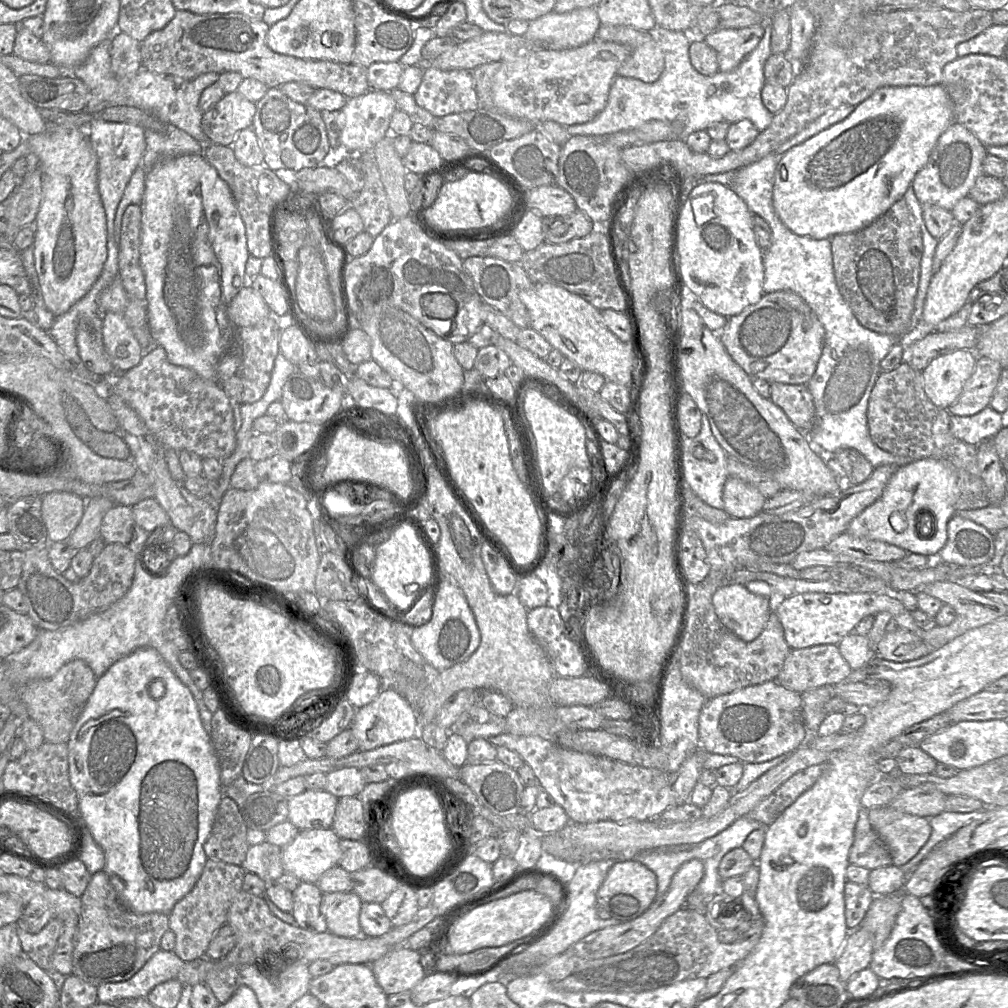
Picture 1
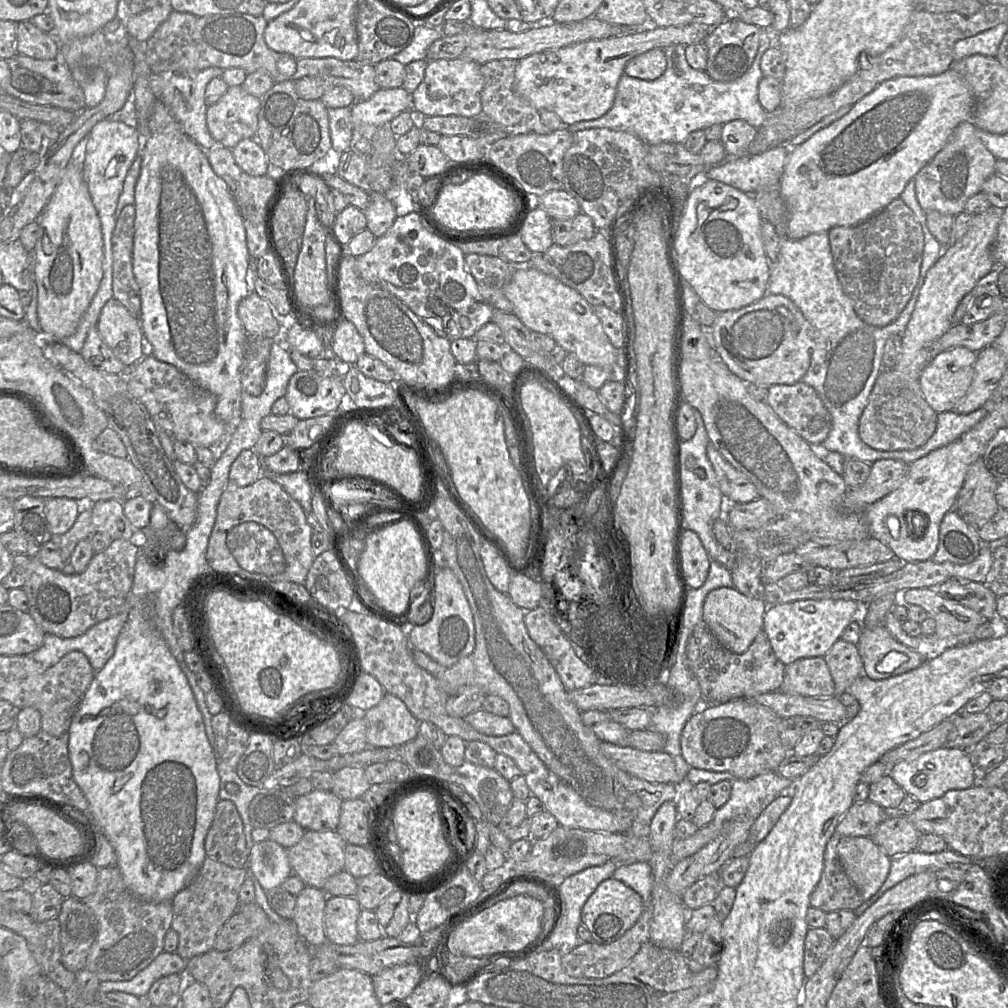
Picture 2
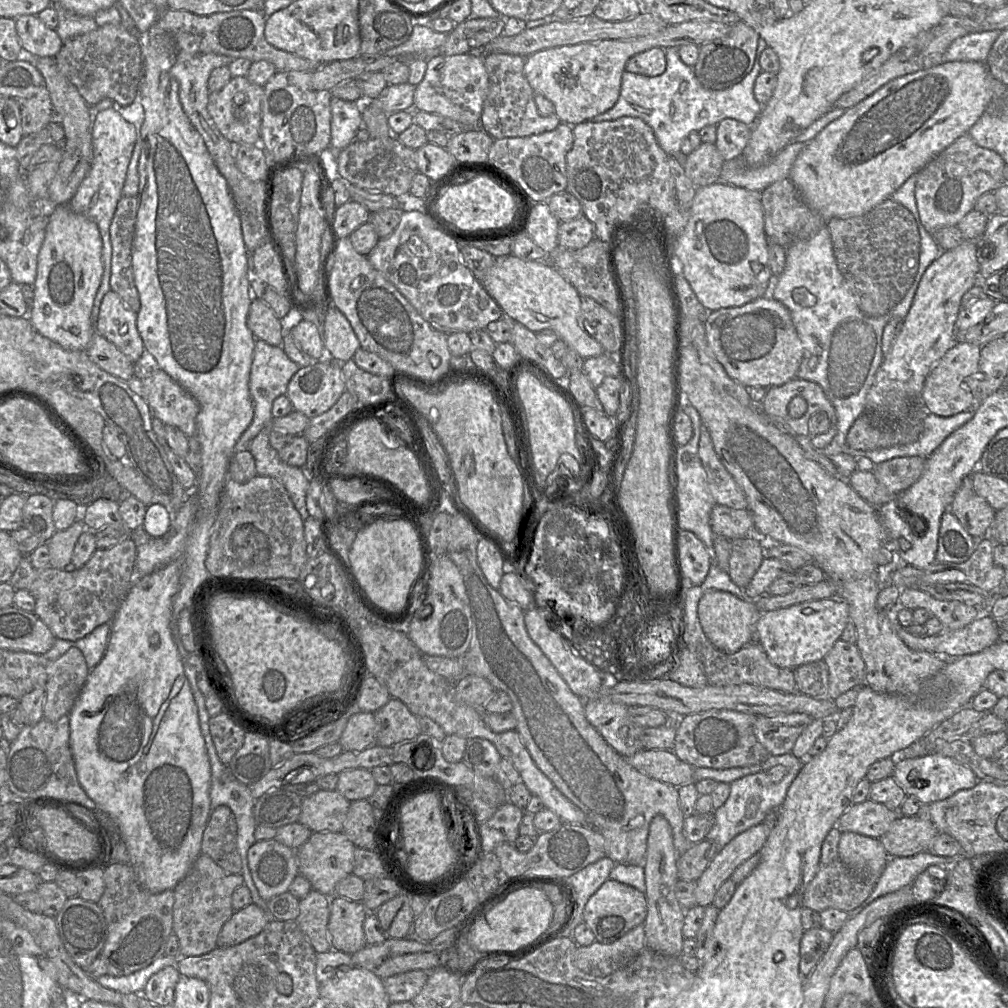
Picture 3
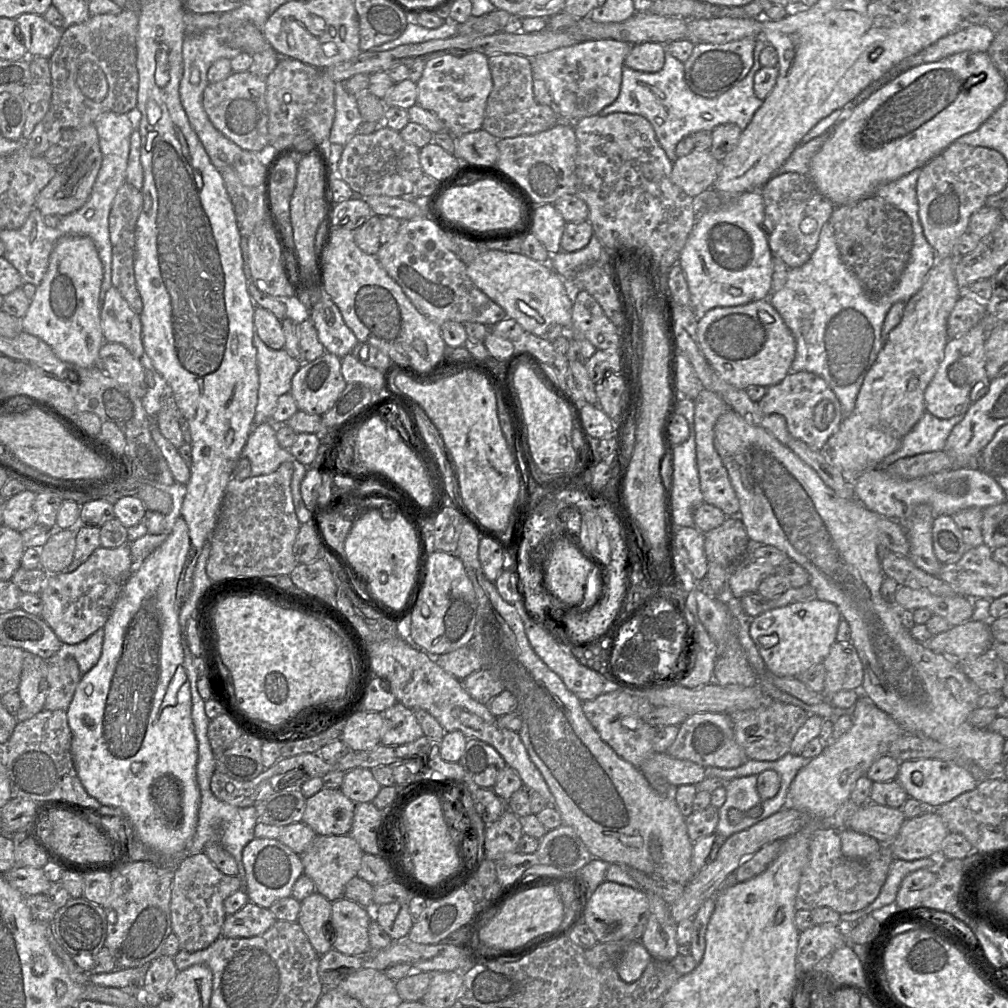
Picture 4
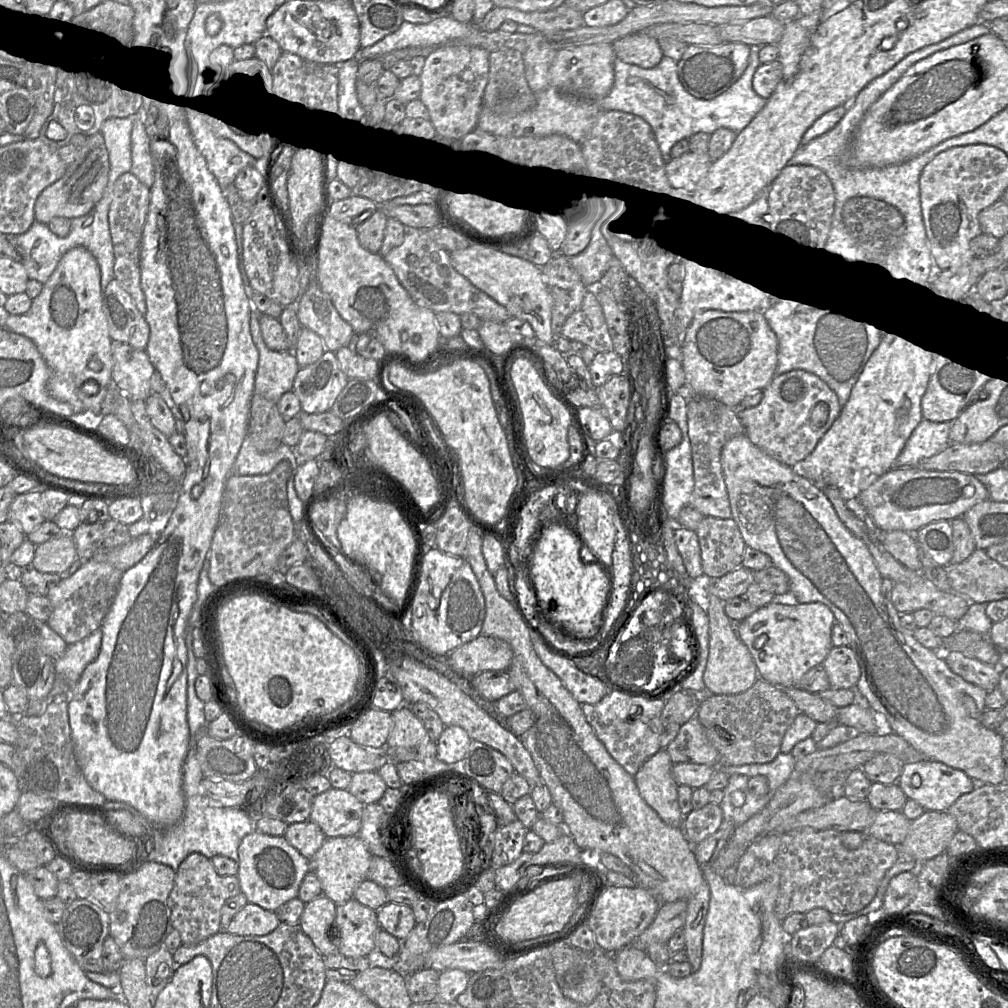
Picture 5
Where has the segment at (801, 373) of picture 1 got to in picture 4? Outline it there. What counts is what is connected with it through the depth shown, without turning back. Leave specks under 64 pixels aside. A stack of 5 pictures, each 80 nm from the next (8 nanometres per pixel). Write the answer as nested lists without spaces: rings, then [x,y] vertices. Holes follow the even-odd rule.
[[[764,299],[708,310],[698,320],[697,337],[702,353],[720,377],[745,390],[752,385],[769,387],[780,383],[789,373],[796,352],[790,329]]]

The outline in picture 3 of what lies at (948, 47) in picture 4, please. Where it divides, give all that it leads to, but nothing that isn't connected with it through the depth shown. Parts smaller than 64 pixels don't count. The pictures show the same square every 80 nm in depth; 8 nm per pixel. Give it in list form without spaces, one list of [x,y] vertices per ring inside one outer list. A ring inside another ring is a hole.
[[[982,31],[957,38],[944,53],[944,62],[986,62],[989,52],[1001,31]]]

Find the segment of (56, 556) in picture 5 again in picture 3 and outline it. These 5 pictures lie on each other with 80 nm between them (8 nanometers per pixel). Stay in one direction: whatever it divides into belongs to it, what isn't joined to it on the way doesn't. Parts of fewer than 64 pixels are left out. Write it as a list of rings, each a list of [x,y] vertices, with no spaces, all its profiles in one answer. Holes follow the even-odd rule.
[[[76,520],[69,528],[58,531],[46,542],[50,553],[50,567],[64,570],[72,562],[74,547],[86,530],[83,520]]]

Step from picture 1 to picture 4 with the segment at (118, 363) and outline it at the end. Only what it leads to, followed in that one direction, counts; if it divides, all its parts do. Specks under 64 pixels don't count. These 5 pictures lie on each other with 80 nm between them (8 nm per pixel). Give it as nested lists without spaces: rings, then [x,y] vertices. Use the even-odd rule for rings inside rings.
[[[114,286],[105,294],[100,319],[105,341],[125,346],[139,359],[145,356],[140,314],[131,308]]]

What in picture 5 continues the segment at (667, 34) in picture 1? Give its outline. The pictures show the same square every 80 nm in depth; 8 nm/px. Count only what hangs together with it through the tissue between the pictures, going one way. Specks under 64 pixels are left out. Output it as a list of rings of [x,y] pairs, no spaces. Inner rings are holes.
[[[750,46],[748,65],[741,77],[724,93],[705,100],[689,94],[681,84],[677,61],[663,56],[661,62],[651,69],[628,64],[616,58],[614,61],[614,83],[602,99],[594,99],[601,111],[617,110],[644,119],[652,128],[662,158],[667,163],[671,157],[672,147],[683,139],[703,132],[711,135],[719,128],[727,128],[736,134],[742,132],[763,109],[767,100],[755,93],[752,79],[756,69],[761,65],[759,51],[762,46]]]

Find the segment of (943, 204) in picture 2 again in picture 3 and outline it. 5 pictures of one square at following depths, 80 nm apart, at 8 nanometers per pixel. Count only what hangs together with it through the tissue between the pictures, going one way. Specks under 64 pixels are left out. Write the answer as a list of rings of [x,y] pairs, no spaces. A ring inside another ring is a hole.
[[[964,134],[917,173],[916,204],[921,222],[929,233],[957,224],[974,209],[978,197],[994,192],[1006,180],[1006,163],[996,152],[980,147]]]

